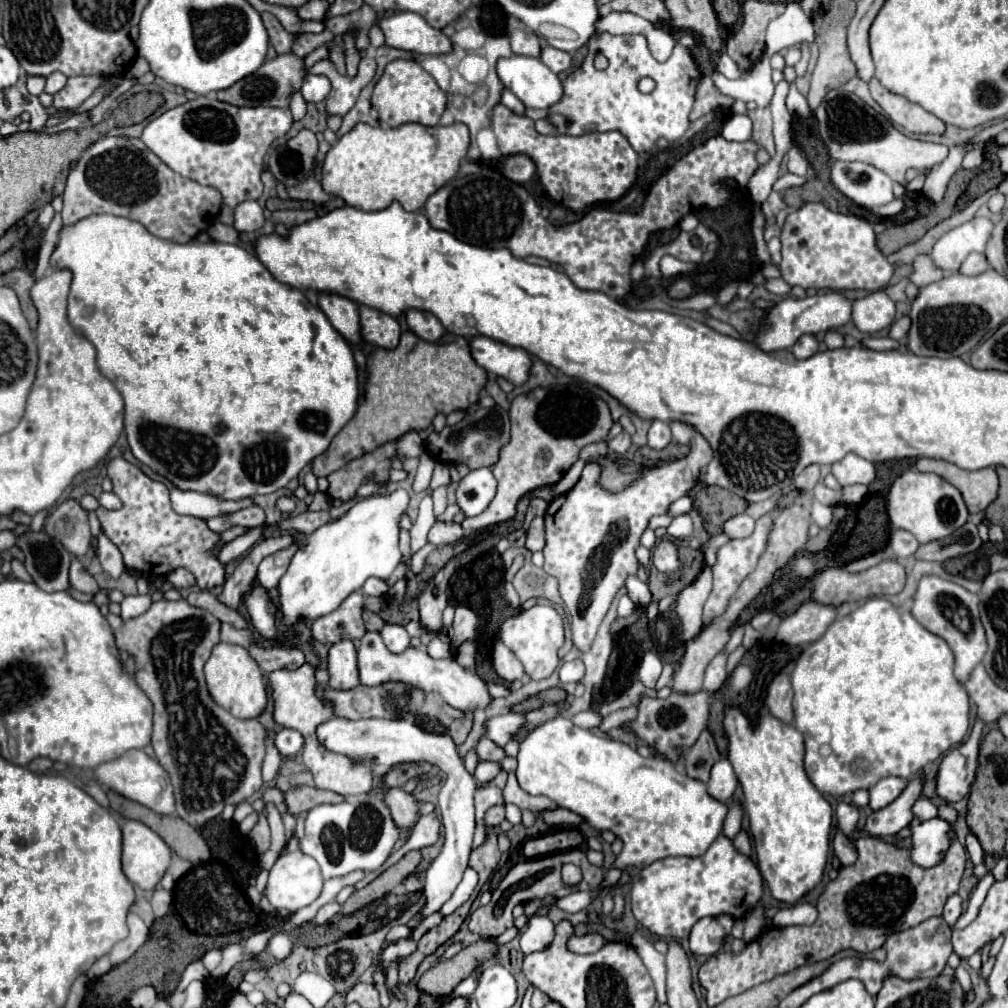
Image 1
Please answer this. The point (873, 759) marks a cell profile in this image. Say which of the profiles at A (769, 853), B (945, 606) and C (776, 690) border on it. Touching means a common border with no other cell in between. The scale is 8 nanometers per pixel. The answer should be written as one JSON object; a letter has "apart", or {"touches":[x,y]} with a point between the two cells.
{"A":{"touches":[803,762]},"B":{"touches":[943,640]},"C":{"touches":[792,697]}}

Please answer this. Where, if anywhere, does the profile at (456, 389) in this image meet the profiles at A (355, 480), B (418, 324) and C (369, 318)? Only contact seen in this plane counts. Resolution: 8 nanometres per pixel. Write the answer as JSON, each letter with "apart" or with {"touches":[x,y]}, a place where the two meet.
{"A":{"touches":[359,456]},"B":{"touches":[423,338]},"C":{"touches":[387,348]}}

